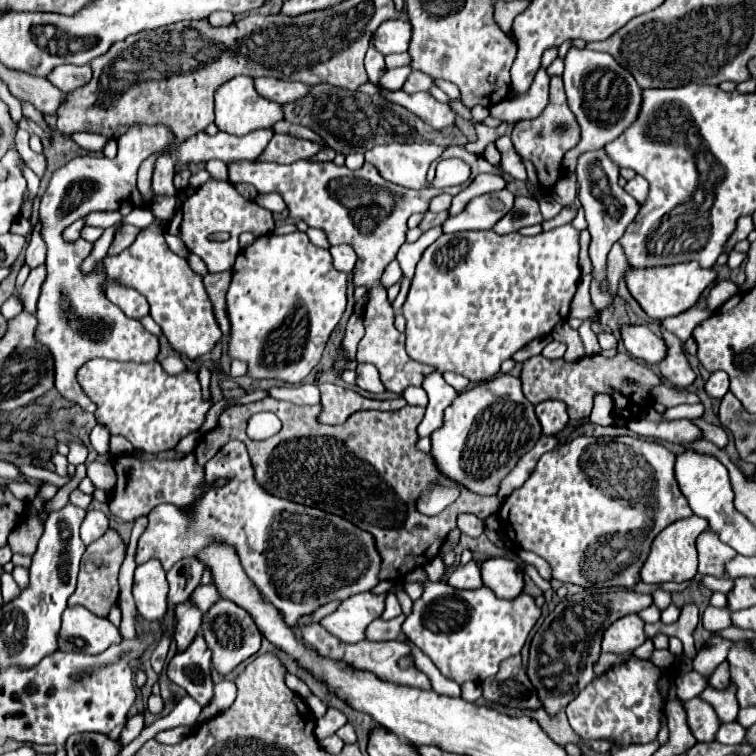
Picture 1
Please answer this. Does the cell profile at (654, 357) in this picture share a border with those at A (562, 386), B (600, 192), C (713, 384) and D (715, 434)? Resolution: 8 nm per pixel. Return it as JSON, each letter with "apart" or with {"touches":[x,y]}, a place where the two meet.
{"A":{"touches":[636,358]},"B":"apart","C":"apart","D":"apart"}

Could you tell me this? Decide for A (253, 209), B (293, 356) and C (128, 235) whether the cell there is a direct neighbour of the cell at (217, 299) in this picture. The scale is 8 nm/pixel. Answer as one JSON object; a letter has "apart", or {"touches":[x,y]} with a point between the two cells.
{"A":{"touches":[220,272]},"B":{"touches":[226,306]},"C":"apart"}

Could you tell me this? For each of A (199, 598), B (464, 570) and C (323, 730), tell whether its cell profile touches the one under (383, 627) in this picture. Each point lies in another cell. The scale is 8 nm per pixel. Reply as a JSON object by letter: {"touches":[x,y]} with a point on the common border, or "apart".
{"A":"apart","B":"apart","C":"apart"}

